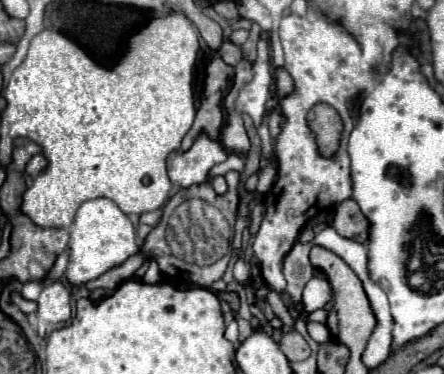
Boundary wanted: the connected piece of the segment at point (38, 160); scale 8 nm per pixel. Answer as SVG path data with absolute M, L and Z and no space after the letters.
M36 154L36 156L32 156L32 160L30 160L28 166L26 166L26 174L34 178L34 176L38 176L44 168L46 168L46 158L44 158L42 154Z

